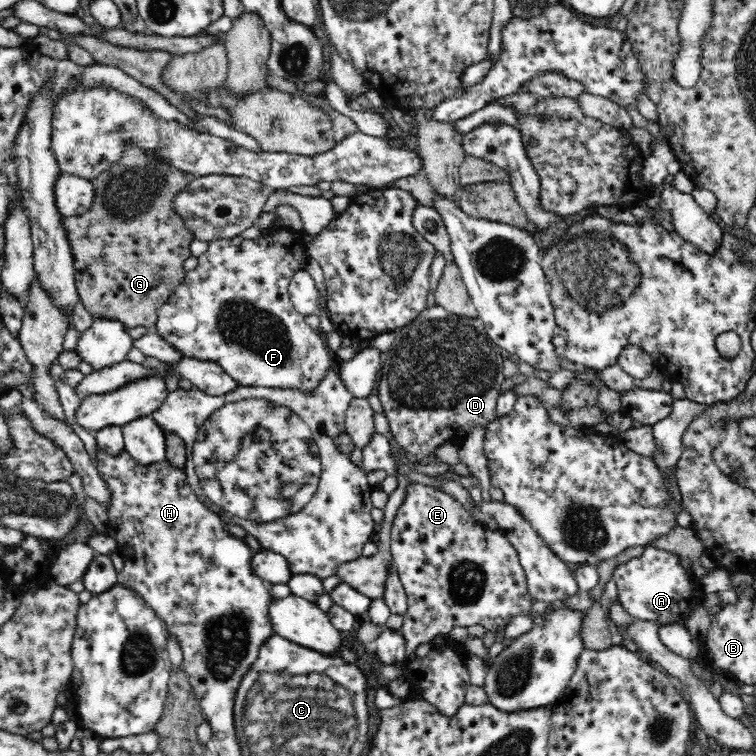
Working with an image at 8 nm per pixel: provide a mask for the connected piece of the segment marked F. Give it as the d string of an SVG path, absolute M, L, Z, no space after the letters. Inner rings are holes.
M284 227L281 228L281 231L276 232L276 234L264 234L256 239L250 239L248 236L240 234L231 239L211 240L206 252L198 257L197 268L184 275L182 283L175 289L168 303L162 305L157 310L157 322L153 331L180 354L183 354L184 357L208 360L219 364L227 375L231 376L238 385L243 385L244 387L280 388L282 390L298 388L308 394L308 392L312 392L312 390L318 388L318 383L324 378L326 371L335 363L336 358L333 352L327 348L320 331L312 330L306 324L306 320L304 320L305 316L299 314L294 308L293 303L289 300L291 279L298 270L304 268L307 258L301 233L287 230Z

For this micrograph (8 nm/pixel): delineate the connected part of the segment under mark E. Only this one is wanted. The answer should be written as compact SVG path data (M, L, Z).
M410 482L406 488L404 500L397 510L397 513L393 516L391 526L390 552L392 553L393 566L399 574L399 579L406 591L408 601L408 612L403 616L403 624L401 627L406 643L405 653L407 656L403 665L407 660L412 660L412 658L416 656L416 648L418 648L420 644L429 644L436 635L448 635L456 626L464 626L464 628L467 628L468 626L479 624L488 630L488 632L493 632L495 636L502 636L506 642L514 640L533 627L534 612L532 612L532 604L534 604L536 600L528 593L526 573L524 573L524 568L520 566L518 551L514 549L512 543L508 541L508 538L501 531L492 530L492 528L482 528L478 525L476 520L470 516L460 501L456 500L452 495L442 492L439 488L433 486Z

